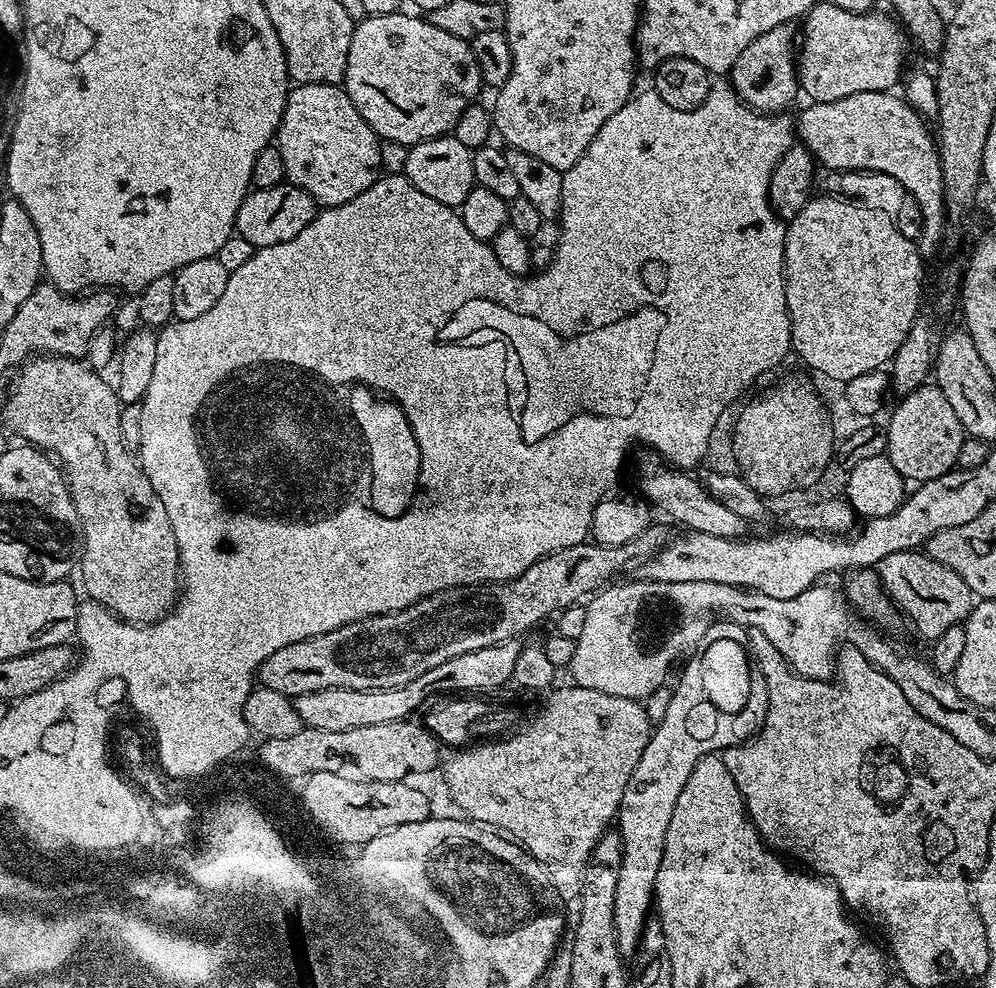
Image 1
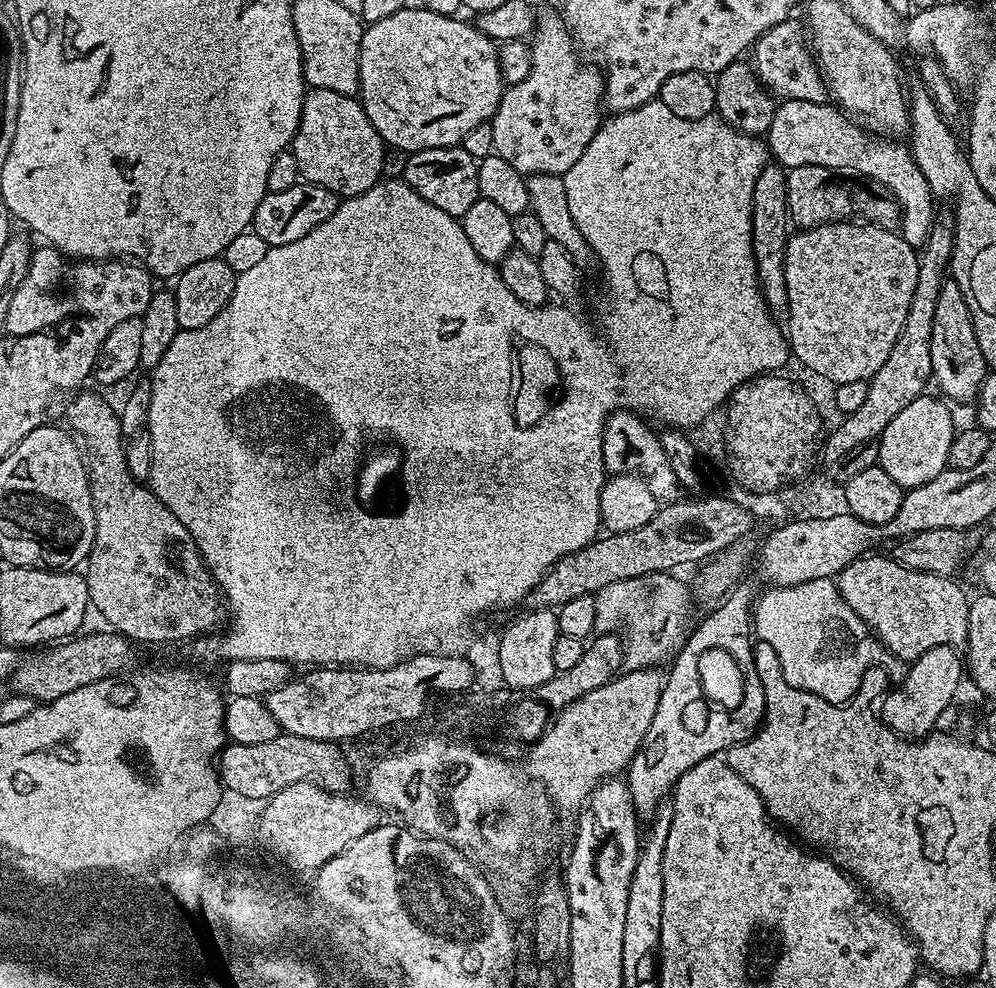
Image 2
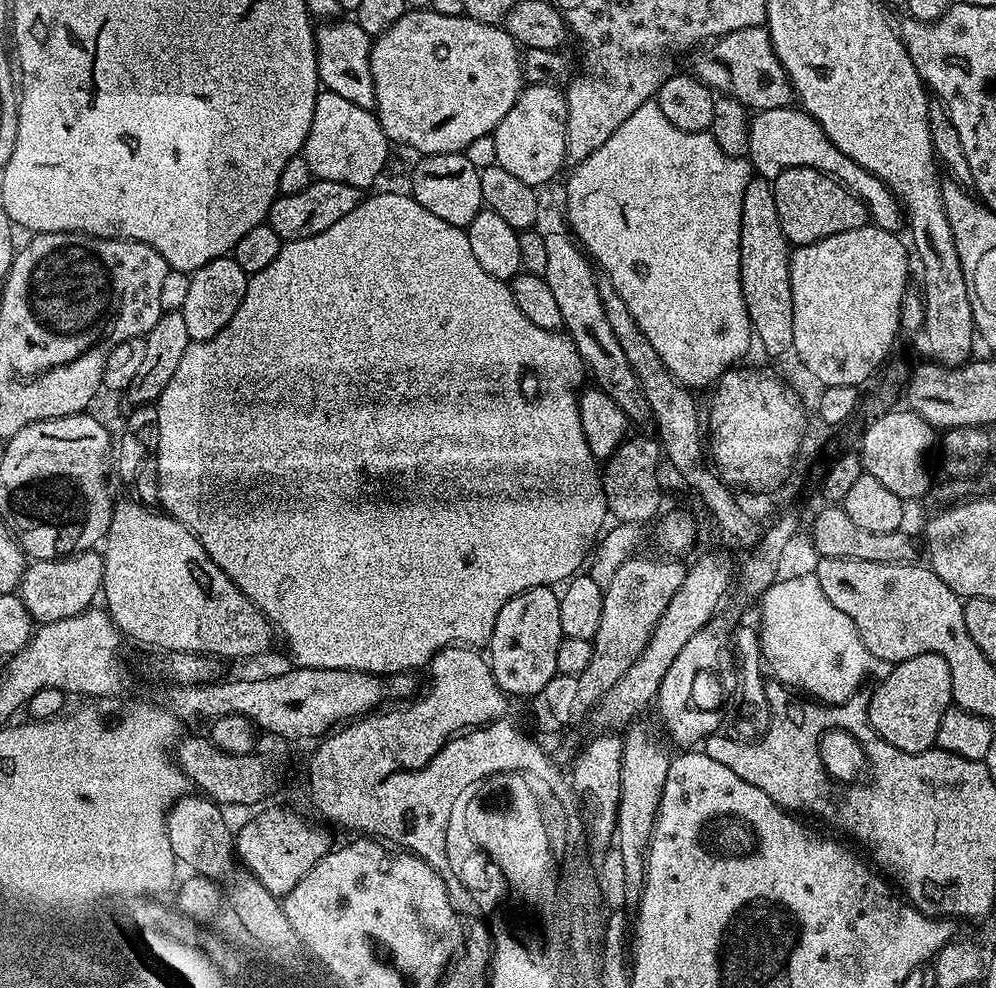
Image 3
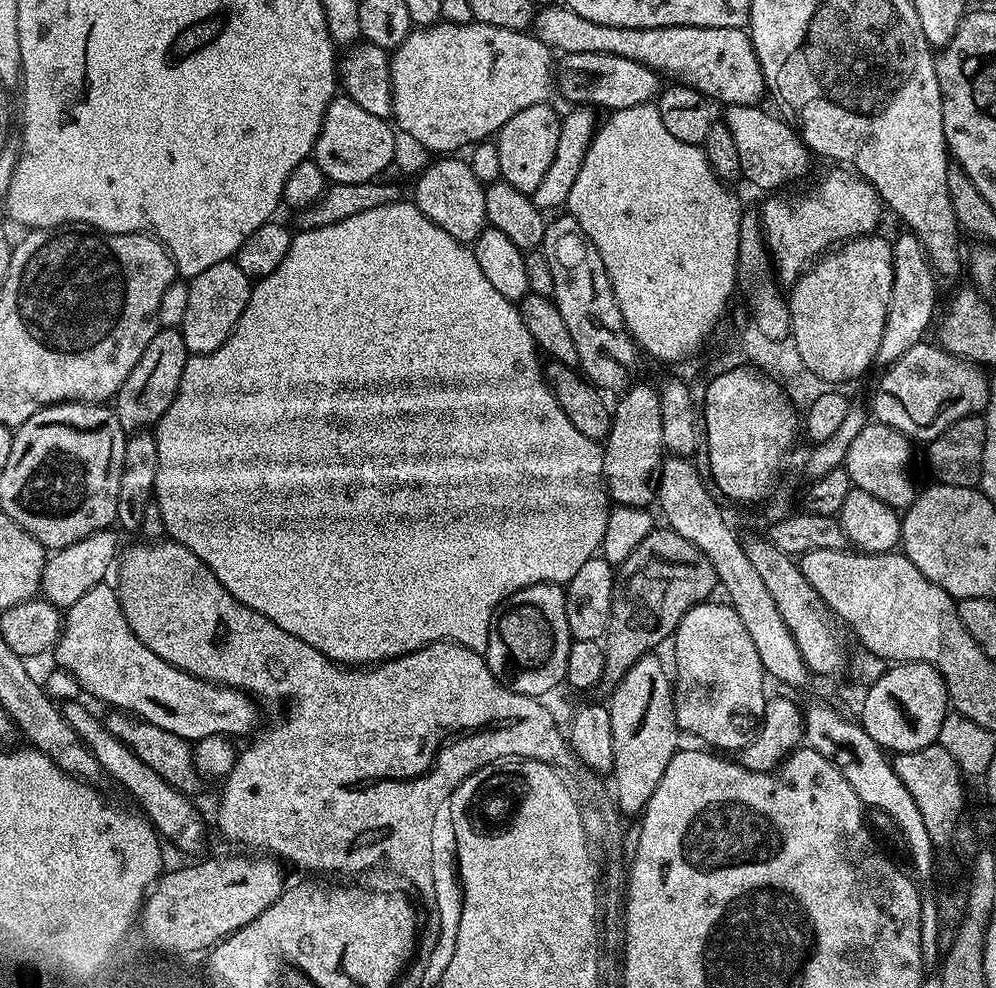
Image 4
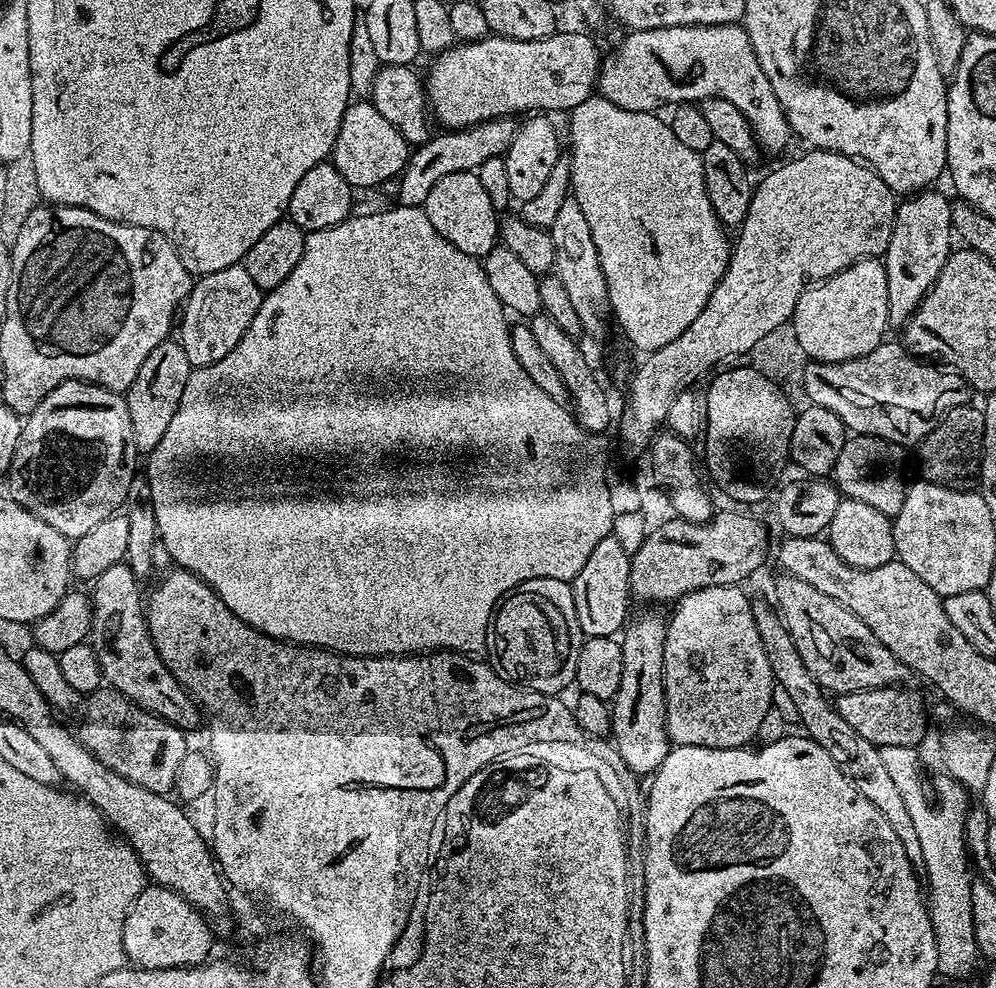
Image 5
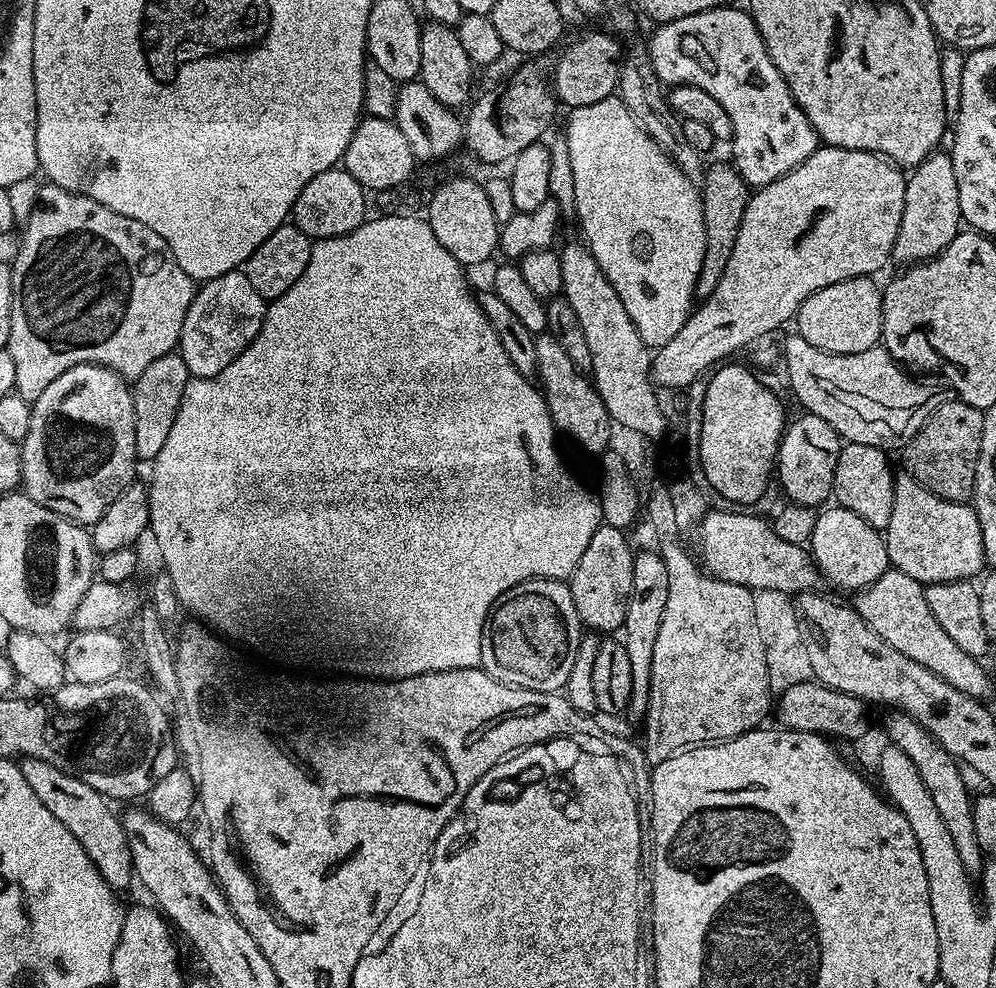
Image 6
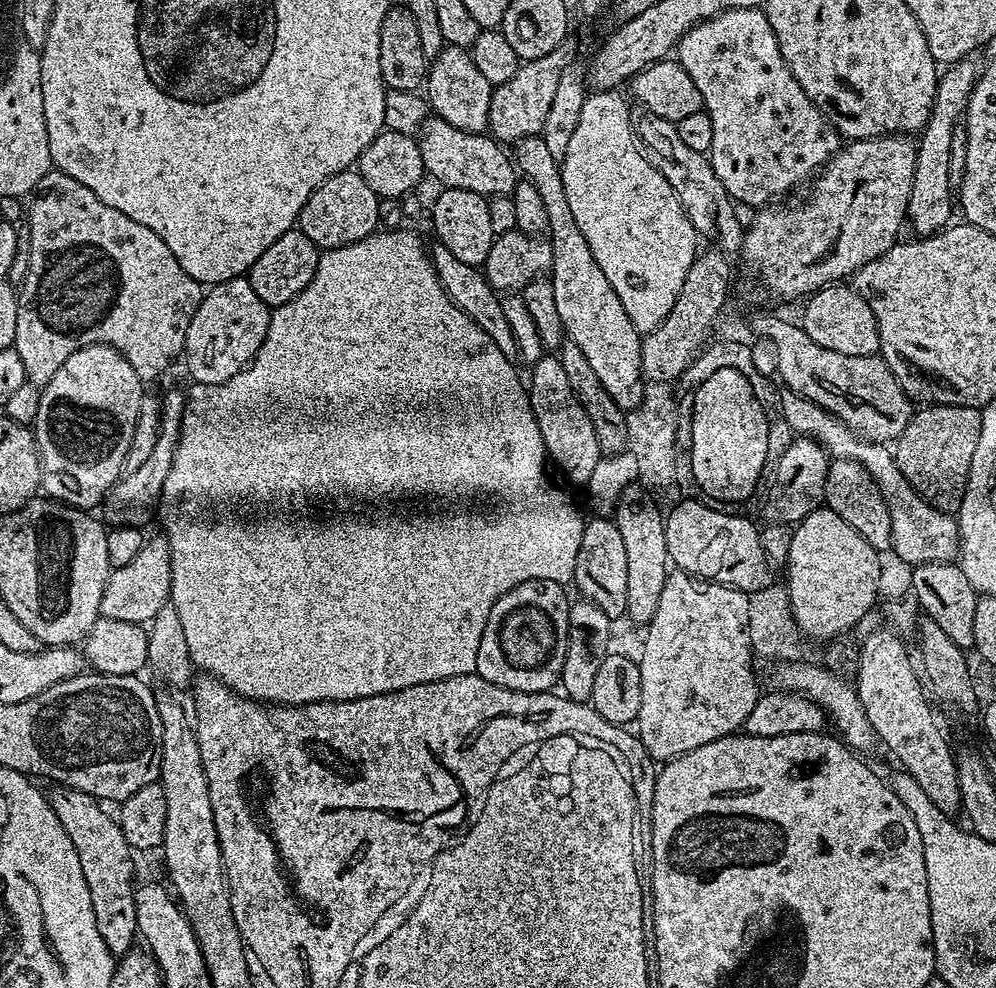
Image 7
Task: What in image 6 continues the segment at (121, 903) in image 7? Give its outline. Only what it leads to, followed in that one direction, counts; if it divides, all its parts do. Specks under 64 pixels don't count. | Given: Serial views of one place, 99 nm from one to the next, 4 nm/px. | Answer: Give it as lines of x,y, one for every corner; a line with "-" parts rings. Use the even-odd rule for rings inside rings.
24,758
19,761
19,765
26,782
30,782
30,790
38,794
38,802
42,802
42,806
46,806
46,810
50,810
50,814
54,814
54,818
58,818
58,822
62,822
62,826
66,826
66,830
78,838
82,850
86,850
100,877
114,890
121,890
128,883
133,883
128,836
124,832
121,817
112,813
113,805
106,797
98,794
98,790
86,786
86,782
77,776
66,774
45,760

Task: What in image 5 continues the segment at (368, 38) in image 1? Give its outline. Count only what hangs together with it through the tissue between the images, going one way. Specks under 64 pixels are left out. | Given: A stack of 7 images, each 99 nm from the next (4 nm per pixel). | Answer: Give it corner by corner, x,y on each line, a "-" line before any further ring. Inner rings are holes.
557,30
552,35
542,38
541,40
515,40
514,38
506,38
505,36
497,36
489,34
480,40
470,40
467,42
457,42
451,48
439,53
435,57
436,60
428,68
428,80
423,81
422,87
426,93
426,103
430,109
431,115
441,125
444,130
455,130
458,128
473,128
476,124
481,124
487,120
499,120
501,118
512,118
517,114
515,112
524,112
523,114
553,114
552,112
564,112
564,114
571,113
572,109
577,108
582,102
586,102
588,97
593,95
596,73
599,71
600,62
602,59
602,52
596,49
596,44
584,32
563,32

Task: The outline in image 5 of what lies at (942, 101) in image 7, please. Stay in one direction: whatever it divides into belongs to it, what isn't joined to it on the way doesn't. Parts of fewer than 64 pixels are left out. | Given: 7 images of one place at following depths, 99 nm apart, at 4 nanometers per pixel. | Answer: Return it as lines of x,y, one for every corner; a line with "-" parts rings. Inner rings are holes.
925,190
901,199
896,205
896,221
890,234
890,246
884,251
882,263
886,270
886,306
888,307
888,327
892,330
903,329
908,319
918,310
922,298
934,286
938,274
942,274
942,266
946,266
949,256
954,251
954,233
952,230
951,199
947,200
937,190

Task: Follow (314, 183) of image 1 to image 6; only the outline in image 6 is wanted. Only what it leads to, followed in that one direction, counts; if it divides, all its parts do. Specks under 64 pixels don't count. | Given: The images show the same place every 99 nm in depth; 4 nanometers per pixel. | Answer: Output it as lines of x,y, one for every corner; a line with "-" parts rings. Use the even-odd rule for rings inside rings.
365,115
354,130
354,138
350,138
350,146
346,146
342,161
342,167
365,190
371,190
373,193
404,186
412,176
412,167
417,167
417,164
410,150
410,142
406,142
406,134
402,134
399,126
392,120
370,115

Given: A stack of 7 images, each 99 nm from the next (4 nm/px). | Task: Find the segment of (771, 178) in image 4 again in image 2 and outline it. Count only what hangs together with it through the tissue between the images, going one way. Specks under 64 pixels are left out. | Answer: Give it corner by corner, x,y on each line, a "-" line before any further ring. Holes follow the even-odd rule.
785,100
777,103
774,122
766,133
766,147
771,159
785,169
798,166
822,166
837,173
857,172
877,180
901,208
899,233
914,249
924,247
934,219
934,197
909,145
892,138
881,138
861,126
849,113
835,103
798,102

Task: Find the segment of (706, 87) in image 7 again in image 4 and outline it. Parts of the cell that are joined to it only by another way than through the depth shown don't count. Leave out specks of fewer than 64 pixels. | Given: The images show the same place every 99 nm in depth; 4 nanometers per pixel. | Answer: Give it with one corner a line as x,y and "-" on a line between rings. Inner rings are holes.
564,54
554,68
555,87
569,100
569,105
608,108
612,112
655,101
662,88
660,80
644,64
618,54

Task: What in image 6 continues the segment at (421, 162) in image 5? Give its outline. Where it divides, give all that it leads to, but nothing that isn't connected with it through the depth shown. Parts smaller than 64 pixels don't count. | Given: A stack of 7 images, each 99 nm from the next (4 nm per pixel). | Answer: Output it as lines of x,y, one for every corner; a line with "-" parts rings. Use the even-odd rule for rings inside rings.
544,58
529,59
527,62
524,62
528,64
522,65
521,68
518,69
517,72
514,73
513,76
510,77
509,80
505,82
505,84
500,84
497,86
497,88
492,88
489,90
489,92
482,93
480,97
478,97
479,95
477,95
475,99
471,101
470,109
472,108
472,113
469,114
468,120
466,116
466,119
463,121
464,138
463,138
462,144
465,149
468,147
469,150
472,151
473,154
476,155
477,158
480,159
482,163
484,164
504,164
505,163
504,165
507,165
509,162
515,160
518,154
522,154
522,150
526,150
526,146
530,146
531,144
537,143
537,141
539,141
541,137
543,137
540,135
542,135
543,132
546,131
547,128
551,126
552,119
554,119
556,116
556,108
558,109
558,101
552,91
552,86
549,80
550,64
547,64
547,62
544,60
547,60
547,59
544,59

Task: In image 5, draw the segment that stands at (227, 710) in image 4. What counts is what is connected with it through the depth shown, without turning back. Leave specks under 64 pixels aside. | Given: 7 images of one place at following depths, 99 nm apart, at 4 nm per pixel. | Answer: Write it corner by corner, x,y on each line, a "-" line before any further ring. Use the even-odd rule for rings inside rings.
121,562
110,566
110,570
102,570
91,588
90,647
98,658
103,683
181,730
189,730
199,720
201,723
202,712
197,701
177,682
174,674
170,674
150,638
148,622
144,618
146,604
142,592
140,596
142,584
136,580
128,565

